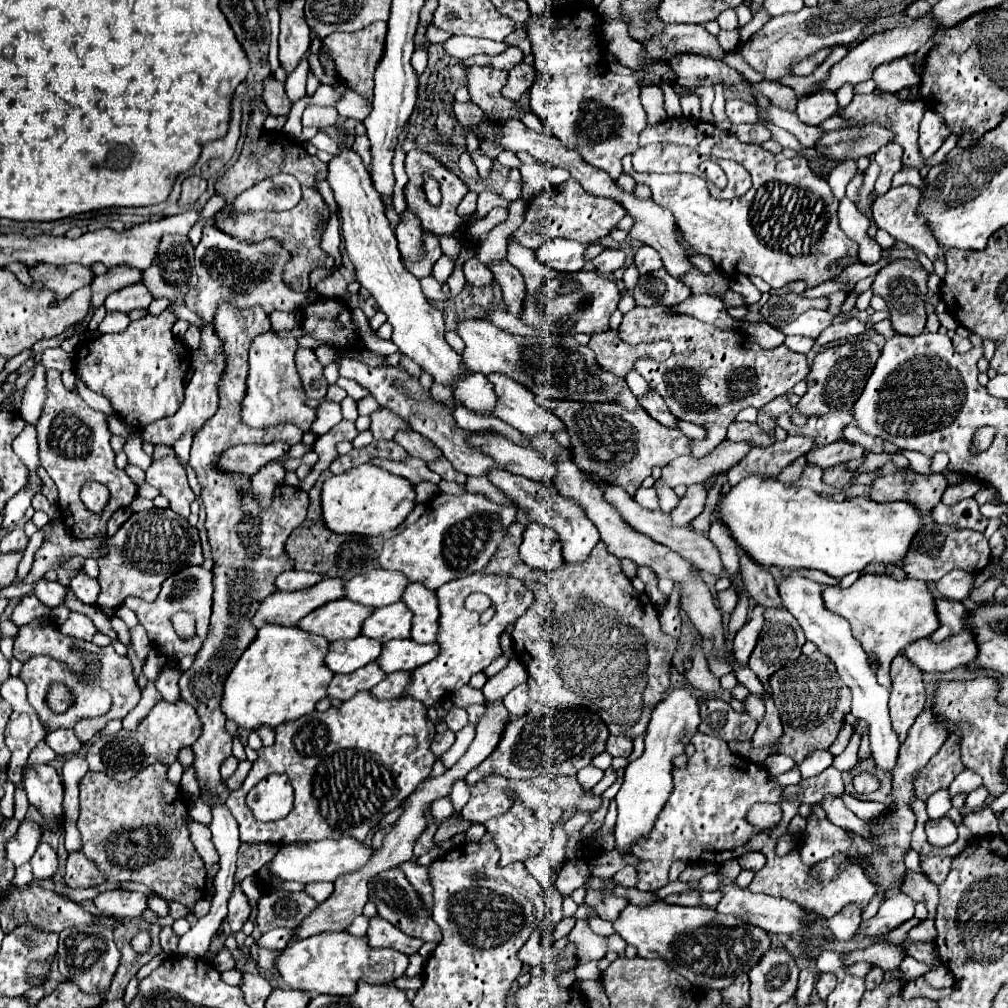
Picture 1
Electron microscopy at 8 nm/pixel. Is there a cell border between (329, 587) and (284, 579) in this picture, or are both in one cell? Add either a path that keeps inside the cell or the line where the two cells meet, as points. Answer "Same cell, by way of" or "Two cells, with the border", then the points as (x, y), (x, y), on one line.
Two cells, with the border (277, 591), (293, 592), (296, 590), (304, 590), (304, 588), (310, 588), (310, 586), (315, 586), (316, 584), (319, 584), (325, 577)

